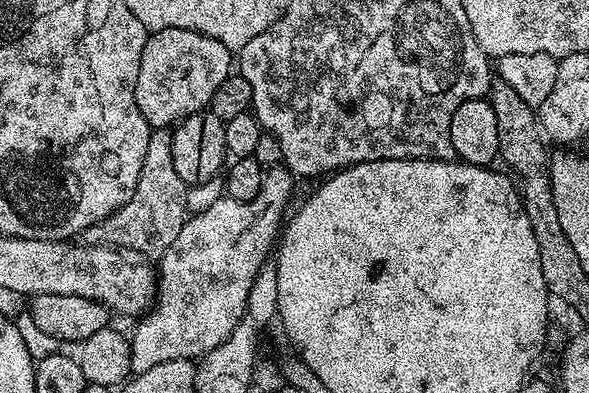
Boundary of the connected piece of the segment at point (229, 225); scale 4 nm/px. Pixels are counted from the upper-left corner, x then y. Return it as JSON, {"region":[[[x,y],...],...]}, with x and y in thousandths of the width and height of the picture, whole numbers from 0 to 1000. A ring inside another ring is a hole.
{"region":[[[487,425],[463,427],[448,445],[443,483],[430,514],[380,504],[362,514],[355,534],[319,547],[294,626],[287,626],[268,654],[263,761],[248,802],[231,822],[238,824],[231,830],[229,847],[221,847],[224,949],[260,941],[260,931],[273,931],[273,921],[292,921],[295,913],[343,911],[389,863],[397,832],[414,812],[424,730],[438,690],[469,628],[484,560],[480,537],[494,509],[501,468],[503,450],[496,448]]]}

